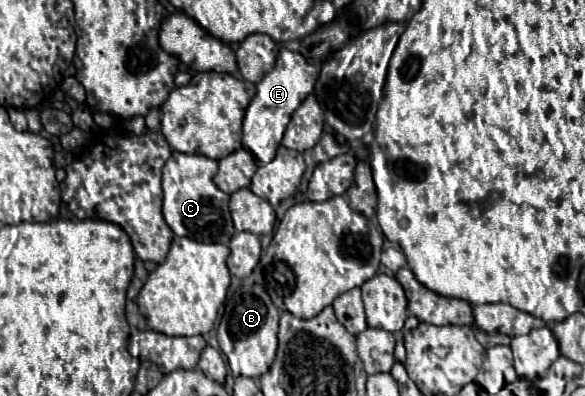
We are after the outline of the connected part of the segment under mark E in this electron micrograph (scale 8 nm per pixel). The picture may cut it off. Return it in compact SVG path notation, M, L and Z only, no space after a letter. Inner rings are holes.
M281 49L273 71L269 71L257 83L257 93L255 93L253 101L249 103L249 107L245 111L245 119L243 119L241 139L243 139L243 145L255 155L255 159L259 159L261 163L269 163L275 157L275 151L283 139L283 131L285 131L287 123L291 121L293 111L313 91L317 73L319 73L319 69L315 65L307 63L307 59L303 55Z

